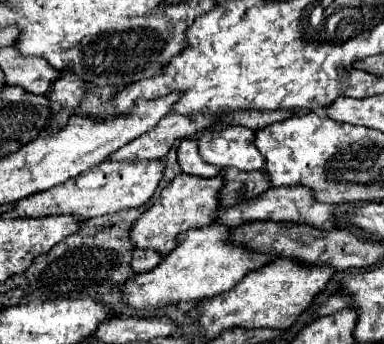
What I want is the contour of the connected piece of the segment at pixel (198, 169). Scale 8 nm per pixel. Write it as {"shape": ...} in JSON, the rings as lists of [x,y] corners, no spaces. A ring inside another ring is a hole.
{"shape":[[[182,139],[178,147],[178,165],[182,173],[196,175],[196,177],[214,177],[220,173],[218,167],[204,163],[198,155],[198,145],[194,139]]]}

